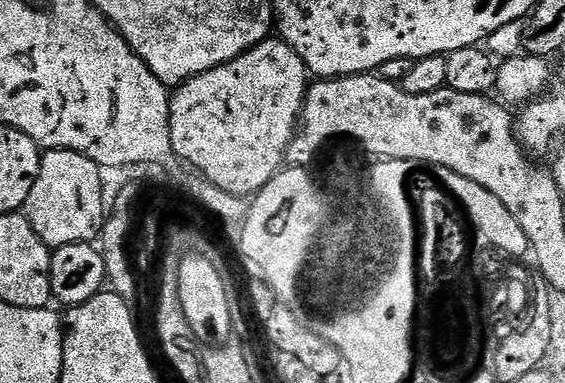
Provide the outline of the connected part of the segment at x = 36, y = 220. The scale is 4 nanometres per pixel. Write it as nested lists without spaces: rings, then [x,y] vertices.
[[[46,151],[43,154],[42,168],[36,177],[36,185],[32,185],[32,193],[28,193],[24,214],[47,247],[57,249],[73,243],[93,244],[101,236],[102,220],[108,214],[108,199],[102,196],[102,175],[103,168],[96,161],[75,151]]]

